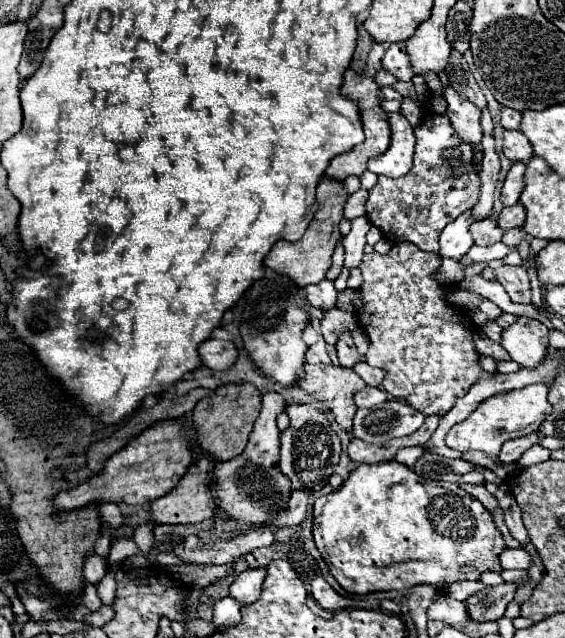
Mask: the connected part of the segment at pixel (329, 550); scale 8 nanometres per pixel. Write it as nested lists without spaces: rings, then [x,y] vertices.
[[[387,461],[387,463],[379,463],[379,465],[359,465],[337,491],[317,497],[315,505],[313,505],[313,539],[315,539],[315,545],[317,545],[323,561],[327,563],[331,575],[351,595],[365,595],[365,593],[373,593],[373,591],[407,593],[411,587],[423,585],[423,583],[441,589],[441,587],[447,587],[447,585],[451,585],[455,581],[479,581],[479,577],[483,573],[487,573],[487,571],[497,571],[497,573],[503,571],[501,565],[499,565],[499,555],[507,549],[507,545],[503,541],[503,535],[495,527],[495,521],[493,521],[491,513],[475,497],[465,493],[455,483],[423,481],[417,473],[413,473],[409,467],[405,467],[405,465],[397,463],[397,461]]]

